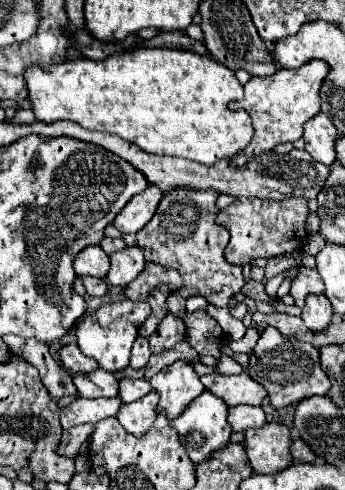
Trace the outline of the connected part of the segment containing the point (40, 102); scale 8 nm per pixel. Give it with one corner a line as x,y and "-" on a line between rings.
139,48
133,52
113,54
101,62
81,58
57,66
29,68
25,78
37,120
71,120
87,130
117,134
123,140
131,140
145,152
159,156
177,156
211,166
217,160
233,158
251,142
255,134
251,118
245,110
231,112
227,108
231,100
243,98
243,86
235,78
235,72
215,62
211,56
199,56
189,50

